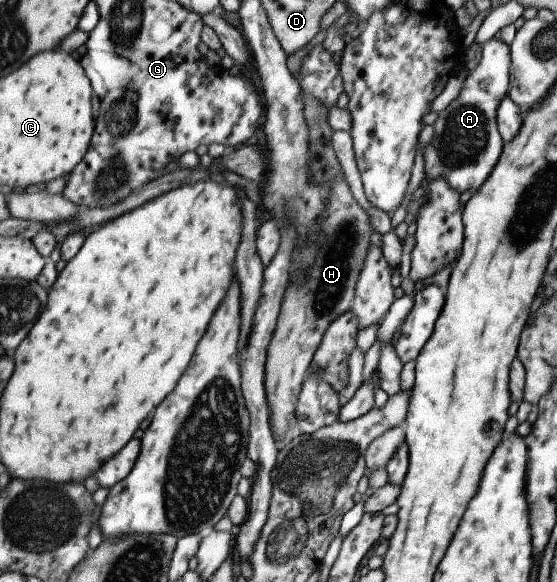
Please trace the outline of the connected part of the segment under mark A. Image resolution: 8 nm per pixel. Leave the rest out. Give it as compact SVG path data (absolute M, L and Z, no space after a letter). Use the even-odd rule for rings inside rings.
M491 39L481 45L480 51L481 60L465 78L458 96L441 112L437 112L437 118L432 124L431 142L427 142L426 150L422 154L426 168L424 177L427 180L443 178L447 182L447 186L451 190L455 190L457 194L468 191L472 195L477 192L477 188L485 182L491 168L495 166L495 162L501 154L501 146L504 144L497 131L496 110L499 102L507 95L510 84L510 50L503 42Z

